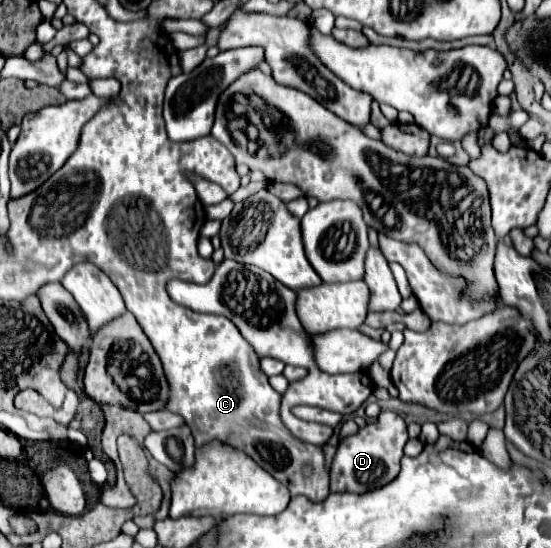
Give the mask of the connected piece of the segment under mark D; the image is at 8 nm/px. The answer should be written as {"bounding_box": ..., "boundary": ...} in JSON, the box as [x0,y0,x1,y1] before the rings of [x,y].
{"bounding_box":[331,411,407,493],"boundary":[[[381,411],[381,415],[361,427],[355,435],[341,439],[337,455],[331,463],[331,491],[365,493],[375,487],[383,487],[399,475],[399,461],[407,443],[407,423],[393,411]]]}

